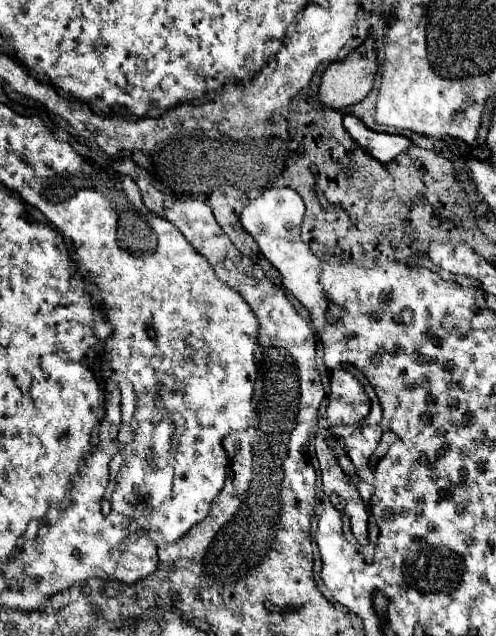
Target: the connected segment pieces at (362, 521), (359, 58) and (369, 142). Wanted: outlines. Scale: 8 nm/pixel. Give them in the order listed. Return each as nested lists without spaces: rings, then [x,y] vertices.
[[[360,497],[350,503],[344,503],[344,513],[350,517],[354,537],[368,537],[368,513]]]
[[[368,37],[358,49],[354,49],[344,61],[336,61],[332,63],[324,75],[322,75],[322,83],[320,83],[320,103],[328,105],[332,109],[346,109],[358,101],[362,101],[368,91],[372,89],[374,83],[374,75],[378,69],[378,61],[376,61],[376,39]]]
[[[350,113],[344,115],[344,127],[352,135],[352,139],[380,163],[390,163],[404,149],[408,149],[412,145],[412,141],[408,137],[376,133],[372,129],[368,129],[356,115],[350,115]]]

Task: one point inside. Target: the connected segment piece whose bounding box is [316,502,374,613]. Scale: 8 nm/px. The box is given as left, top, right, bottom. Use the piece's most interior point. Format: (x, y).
(343, 569)

